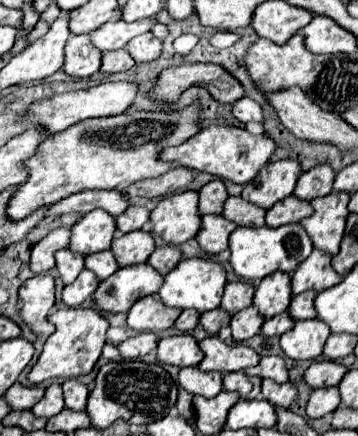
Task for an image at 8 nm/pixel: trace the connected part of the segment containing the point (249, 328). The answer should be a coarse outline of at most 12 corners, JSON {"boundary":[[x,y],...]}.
{"boundary":[[255,306],[237,312],[231,318],[233,340],[253,338],[261,324]]}

